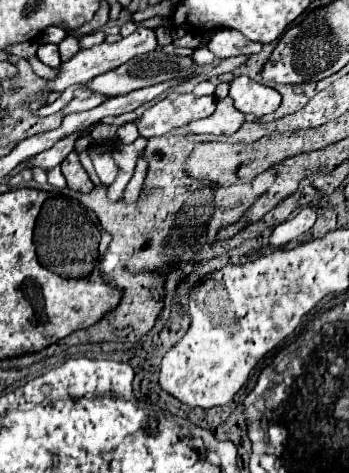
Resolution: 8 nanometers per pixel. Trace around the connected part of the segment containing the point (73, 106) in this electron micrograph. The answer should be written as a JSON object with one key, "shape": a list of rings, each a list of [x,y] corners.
{"shape":[[[78,92],[76,98],[72,98],[72,102],[62,110],[64,116],[72,114],[72,112],[82,112],[82,110],[90,110],[90,108],[96,108],[98,104],[102,104],[106,100],[106,96],[102,94],[92,94],[92,92]]]}

